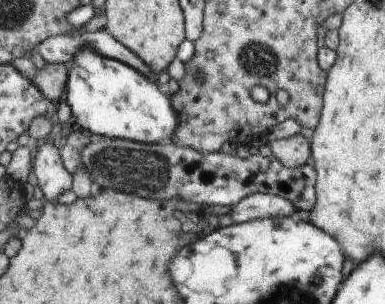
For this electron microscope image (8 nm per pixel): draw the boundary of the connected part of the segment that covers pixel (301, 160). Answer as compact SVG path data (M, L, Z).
M300 133L287 139L266 139L264 145L270 148L271 155L286 168L298 168L311 160L309 140Z

